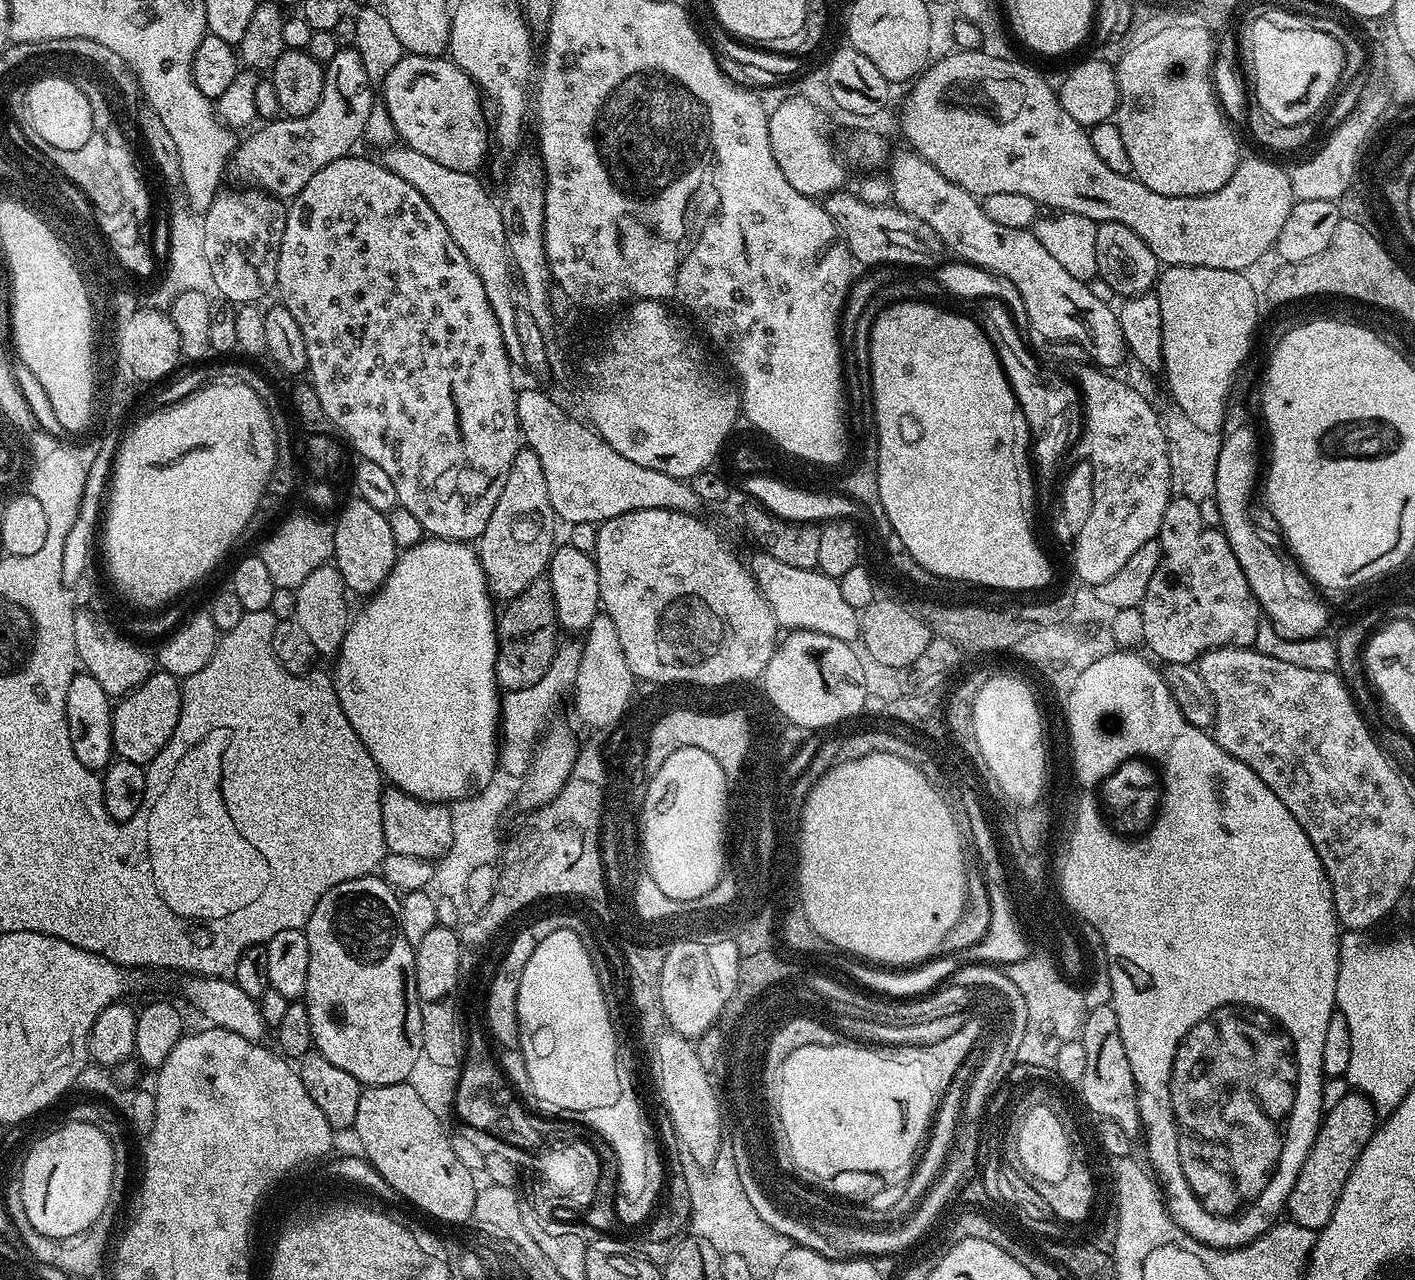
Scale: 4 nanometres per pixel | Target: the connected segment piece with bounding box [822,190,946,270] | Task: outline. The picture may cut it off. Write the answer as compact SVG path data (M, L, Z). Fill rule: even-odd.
M848 190L829 192L823 197L822 203L826 214L835 222L841 237L846 241L849 252L852 253L853 261L864 264L913 264L916 268L935 269L945 259L946 249L942 238L934 234L926 222L914 218L912 214L906 214L901 208L886 204L867 204L862 202L859 195L848 193Z

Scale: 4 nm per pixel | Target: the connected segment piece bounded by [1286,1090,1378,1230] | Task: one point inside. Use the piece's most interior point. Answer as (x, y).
(1345, 1130)

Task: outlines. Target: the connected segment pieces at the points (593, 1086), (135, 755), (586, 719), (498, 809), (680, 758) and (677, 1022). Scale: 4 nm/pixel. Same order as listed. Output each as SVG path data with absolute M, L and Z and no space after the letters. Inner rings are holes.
M575 928L554 930L554 934L546 934L546 938L538 942L534 954L530 954L530 962L526 962L526 970L522 970L522 982L518 982L516 1009L520 1023L519 1051L525 1058L536 1100L557 1108L560 1114L588 1112L591 1108L605 1110L619 1101L622 1069L616 1052L618 1031L607 1012L606 998L603 997L594 962Z
M153 671L128 695L119 697L112 710L112 751L126 762L147 766L170 740L178 726L182 684L169 672Z
M601 610L596 613L594 622L590 622L587 632L583 633L584 649L579 663L577 682L572 687L570 701L576 707L581 722L590 728L608 728L616 726L621 717L621 708L628 699L628 691L637 686L638 681L632 675L630 662L626 662L626 653L622 651L622 642L618 642L618 630L614 627L614 618Z
M506 773L493 775L476 793L469 794L451 803L451 825L453 837L450 850L435 865L435 872L430 881L424 884L422 890L438 902L463 893L468 879L482 865L493 865L500 854L500 845L496 840L497 824L508 804L512 804L519 792L521 779Z
M686 746L682 750L674 750L674 754L670 754L662 766L658 766L648 788L649 795L643 801L646 807L644 830L648 833L646 850L652 859L652 873L660 879L660 889L672 900L702 898L714 890L726 863L724 815L729 815L730 803L727 778L723 776L722 766L710 754L706 754L706 750Z
M710 942L708 946L704 944L680 944L678 948L672 950L672 954L668 956L668 962L665 966L662 966L661 980L659 981L660 994L661 994L661 1006L666 1019L670 1026L682 1036L688 1039L694 1040L703 1035L708 1029L712 1028L720 1019L721 1013L724 1012L724 1008L728 1005L730 998L733 996L733 992L737 986L738 972L740 970L741 963L736 961L735 945L729 944L729 942Z

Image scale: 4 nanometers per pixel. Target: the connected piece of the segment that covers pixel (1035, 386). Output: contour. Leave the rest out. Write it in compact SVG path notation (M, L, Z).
M996 297L981 299L978 308L978 323L987 334L988 340L995 348L996 356L1003 366L1007 376L1008 384L1019 402L1023 412L1024 420L1028 424L1031 435L1037 439L1046 436L1050 432L1050 426L1057 420L1065 419L1067 411L1075 402L1077 403L1078 394L1073 385L1070 386L1047 386L1042 381L1040 368L1037 360L1026 348L1013 320L1013 315Z

